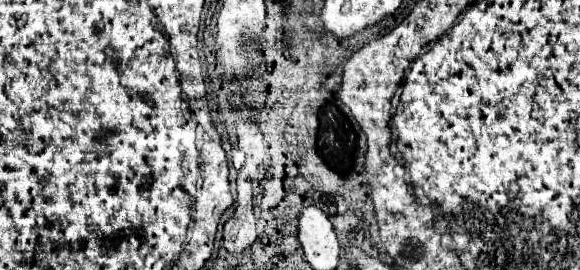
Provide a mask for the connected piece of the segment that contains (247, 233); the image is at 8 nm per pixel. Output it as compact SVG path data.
M252 199L248 203L236 203L234 215L224 223L224 247L230 253L242 253L256 241L256 217L252 211Z

